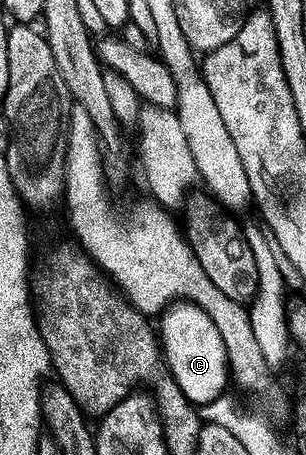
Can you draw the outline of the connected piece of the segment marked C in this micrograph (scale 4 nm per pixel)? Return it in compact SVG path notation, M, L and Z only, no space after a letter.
M177 301L160 316L159 322L159 344L163 362L189 402L202 405L224 396L227 391L225 382L228 384L231 379L229 358L215 321L211 321L203 308L194 303Z

